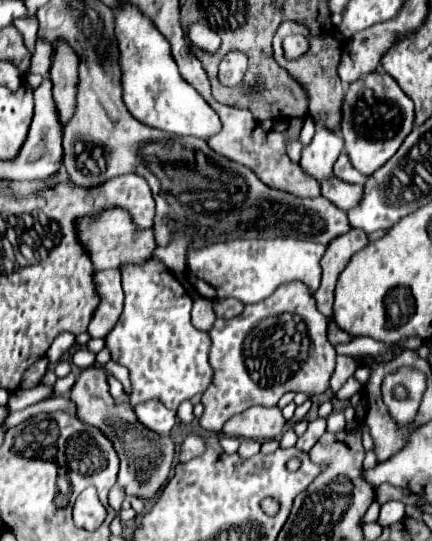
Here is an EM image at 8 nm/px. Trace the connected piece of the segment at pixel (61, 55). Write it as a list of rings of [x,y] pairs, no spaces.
[[[58,39],[54,45],[50,81],[52,95],[58,111],[58,121],[62,129],[72,119],[76,109],[76,85],[78,85],[78,55],[72,45],[64,39]]]

